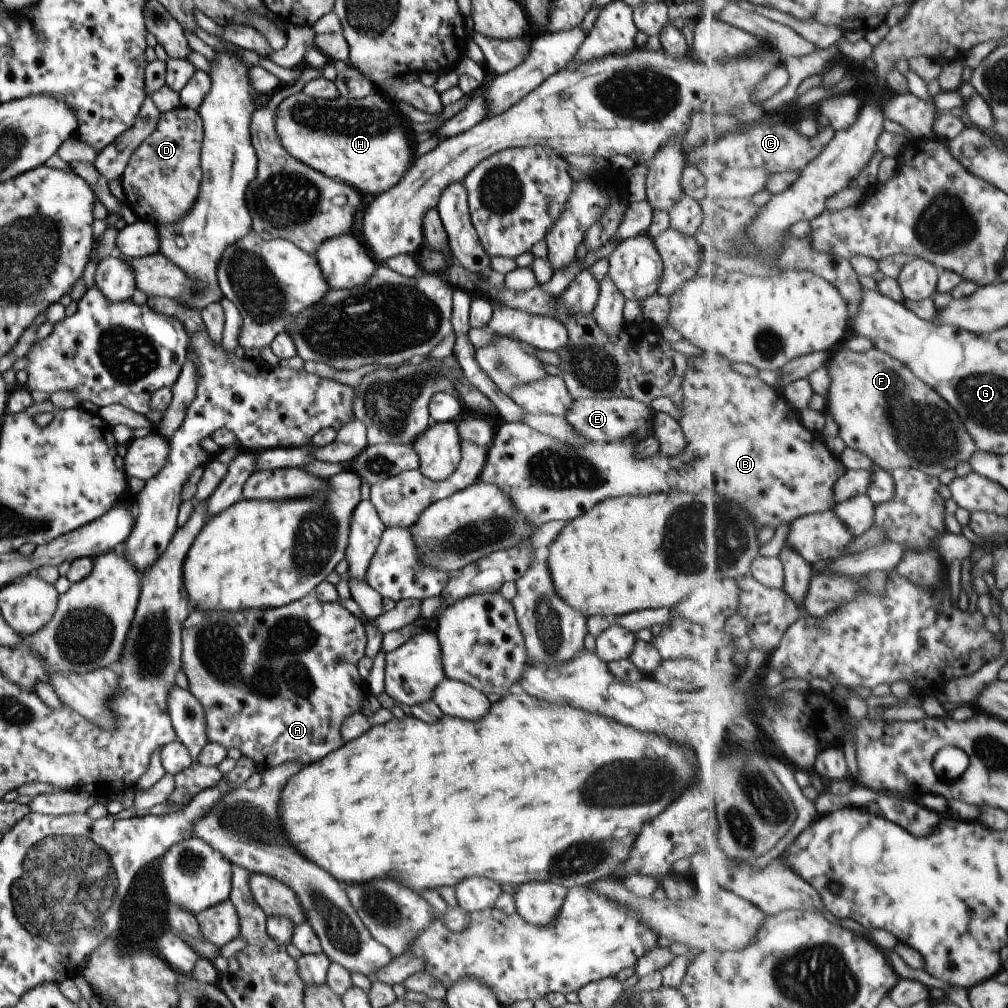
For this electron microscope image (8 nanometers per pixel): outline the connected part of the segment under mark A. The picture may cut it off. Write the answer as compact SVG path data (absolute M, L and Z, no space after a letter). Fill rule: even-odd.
M314 592L301 600L274 609L245 609L234 612L192 609L181 628L181 666L188 677L189 692L200 702L207 723L207 738L212 743L220 744L224 749L236 748L240 753L251 758L265 769L272 769L286 762L298 762L302 767L309 766L333 751L339 750L346 742L341 734L346 718L361 713L361 708L368 698L369 688L366 680L358 671L359 661L365 656L367 635L362 619L353 616L339 601L334 603L319 602Z

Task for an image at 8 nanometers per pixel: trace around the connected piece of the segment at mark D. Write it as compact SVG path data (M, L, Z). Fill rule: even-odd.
M179 107L162 113L149 138L132 154L120 177L126 203L139 221L158 225L182 219L195 204L202 179L203 123L196 110Z

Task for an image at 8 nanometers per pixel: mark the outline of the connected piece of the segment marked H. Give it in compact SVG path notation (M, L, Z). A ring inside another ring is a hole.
M378 88L362 99L348 99L342 96L336 99L314 99L302 91L298 92L280 104L275 124L282 146L293 158L325 176L360 190L362 194L378 196L394 189L417 160L410 121L400 114L396 102Z

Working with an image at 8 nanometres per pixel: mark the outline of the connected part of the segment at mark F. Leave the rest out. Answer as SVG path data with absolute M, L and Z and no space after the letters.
M848 348L834 350L828 362L832 387L827 408L841 427L841 438L846 446L869 455L876 465L893 473L899 469L919 469L938 477L948 468L958 468L960 462L969 462L978 452L977 443L960 420L954 406L930 384L918 378L904 363L877 348L866 353Z

